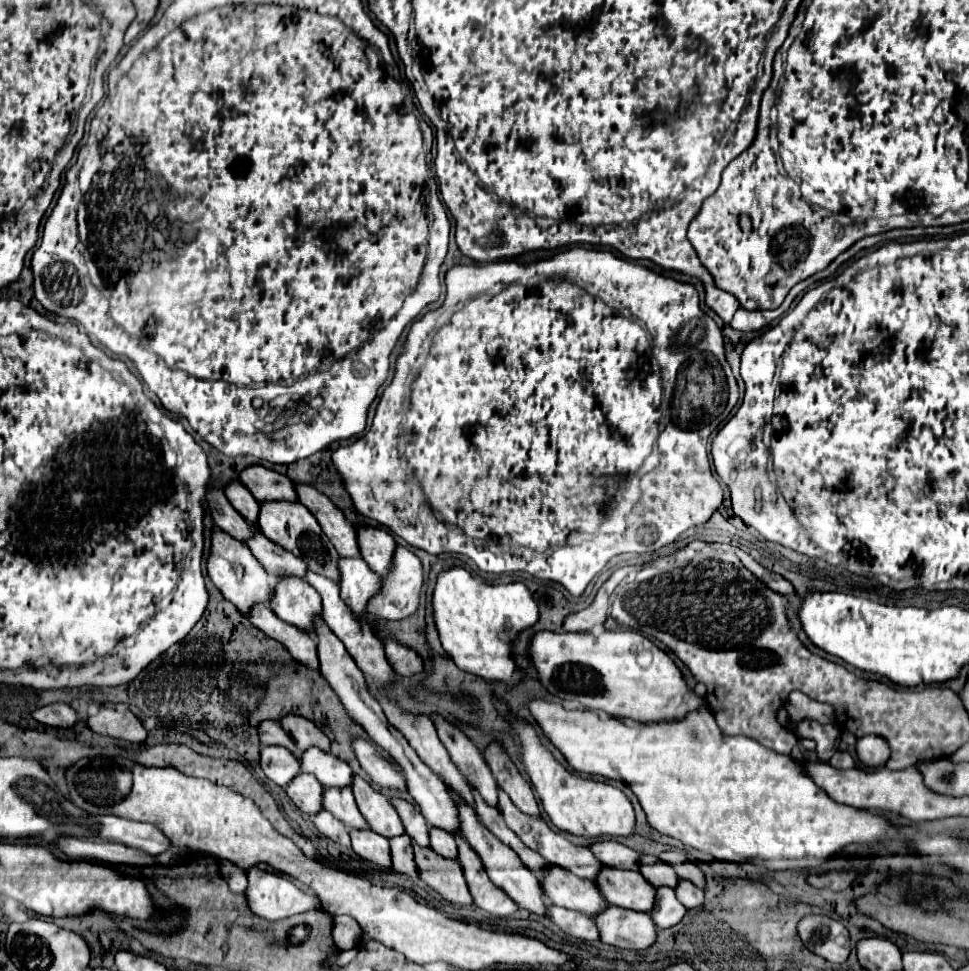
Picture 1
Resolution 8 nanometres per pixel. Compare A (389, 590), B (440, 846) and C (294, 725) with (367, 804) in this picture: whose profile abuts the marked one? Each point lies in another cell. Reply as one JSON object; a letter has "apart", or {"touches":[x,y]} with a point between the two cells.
{"A":"apart","B":"apart","C":"apart"}

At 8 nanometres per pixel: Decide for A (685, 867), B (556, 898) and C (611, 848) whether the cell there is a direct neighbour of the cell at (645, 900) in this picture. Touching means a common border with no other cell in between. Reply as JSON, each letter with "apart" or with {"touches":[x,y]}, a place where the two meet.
{"A":"apart","B":{"touches":[601,893]},"C":{"touches":[623,869]}}

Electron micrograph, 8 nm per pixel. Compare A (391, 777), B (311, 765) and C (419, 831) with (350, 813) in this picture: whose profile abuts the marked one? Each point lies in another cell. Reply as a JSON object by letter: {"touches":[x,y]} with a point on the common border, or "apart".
{"A":"apart","B":{"touches":[337,787]},"C":"apart"}

